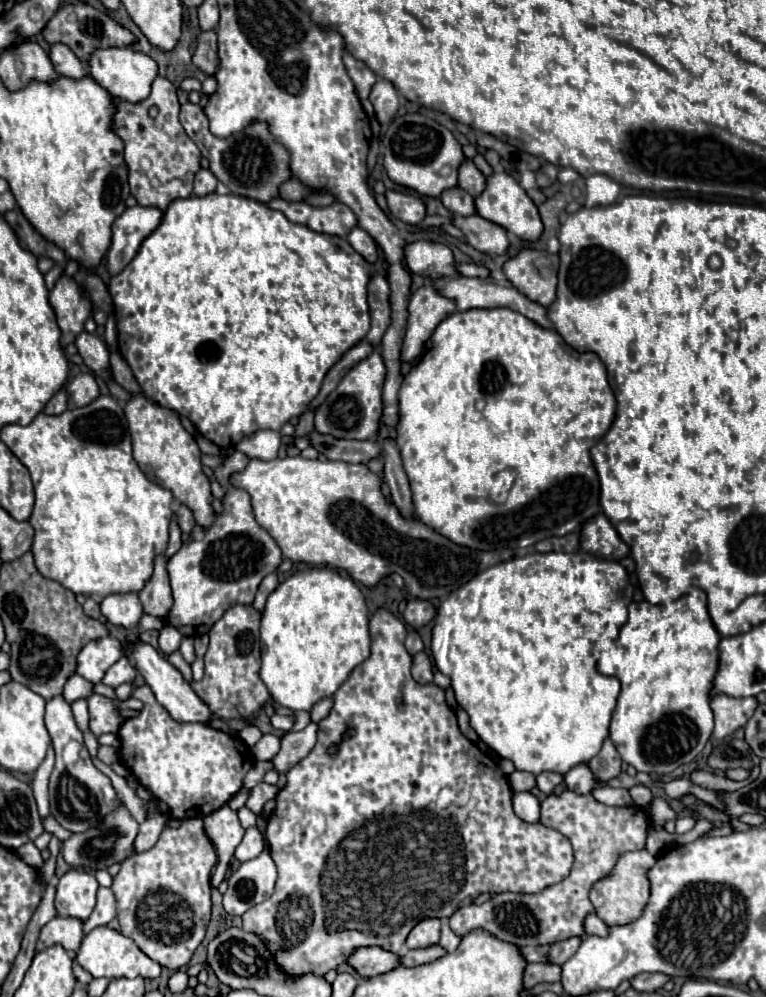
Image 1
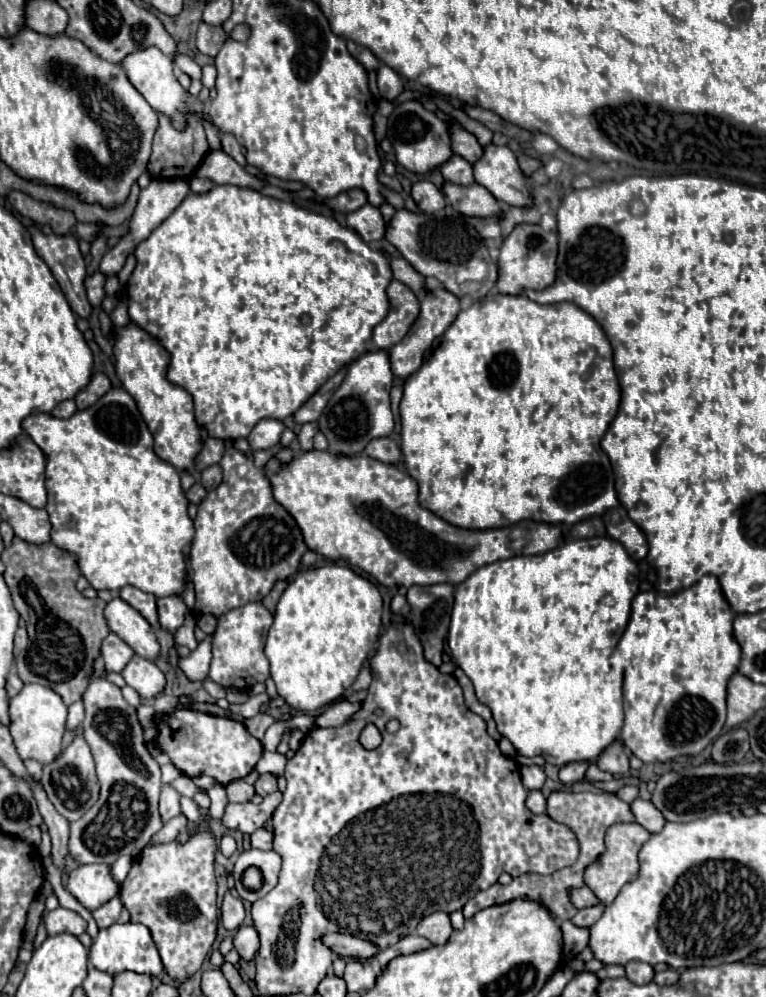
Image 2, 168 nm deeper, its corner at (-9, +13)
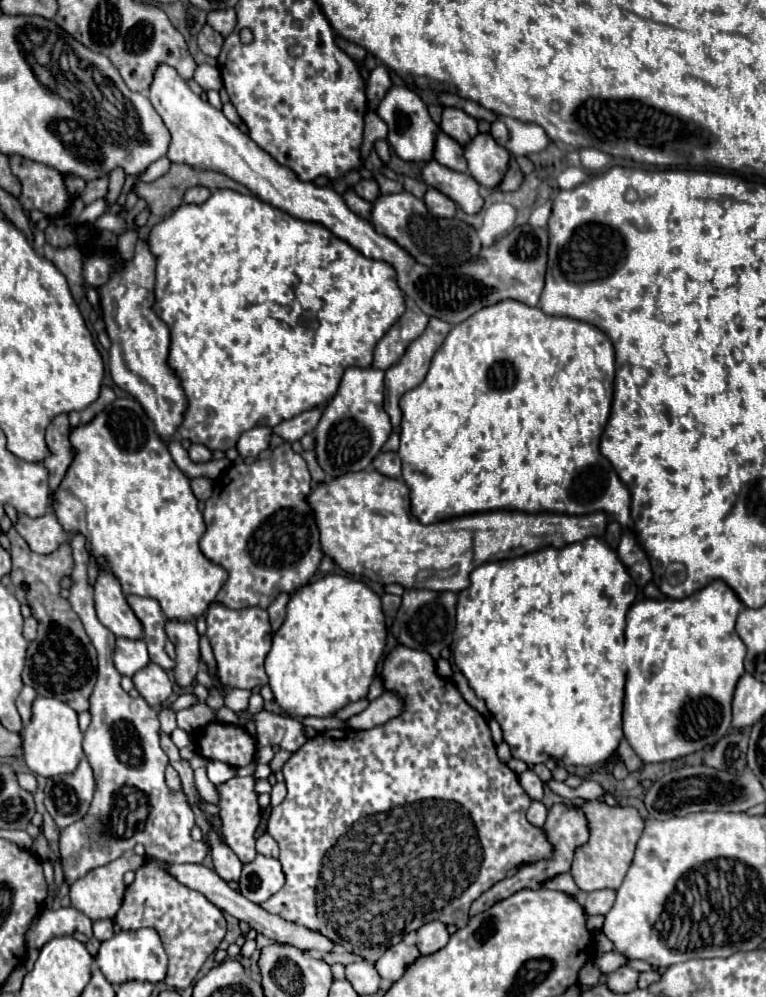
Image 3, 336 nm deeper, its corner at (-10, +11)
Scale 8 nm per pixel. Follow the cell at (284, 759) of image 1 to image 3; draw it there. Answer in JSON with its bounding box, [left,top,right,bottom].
[346,693,402,729]

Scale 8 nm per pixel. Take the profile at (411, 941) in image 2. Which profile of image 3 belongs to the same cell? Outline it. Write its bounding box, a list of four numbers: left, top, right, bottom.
[376,941,420,981]

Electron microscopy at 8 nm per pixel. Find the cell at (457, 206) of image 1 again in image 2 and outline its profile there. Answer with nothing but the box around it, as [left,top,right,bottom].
[441,155,475,185]

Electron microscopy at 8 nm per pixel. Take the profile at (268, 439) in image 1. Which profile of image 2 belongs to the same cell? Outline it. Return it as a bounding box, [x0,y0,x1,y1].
[247,419,283,451]

